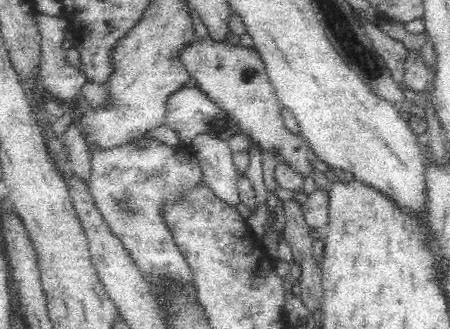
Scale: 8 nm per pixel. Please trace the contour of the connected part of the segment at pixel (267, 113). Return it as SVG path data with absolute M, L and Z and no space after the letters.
M206 35L201 41L192 42L180 50L180 59L186 65L186 71L192 75L191 85L197 86L212 102L224 109L237 122L241 132L260 150L274 149L280 162L290 163L294 171L298 171L304 178L313 176L314 168L308 159L312 153L311 148L298 134L285 127L280 114L282 106L255 47L214 42Z

